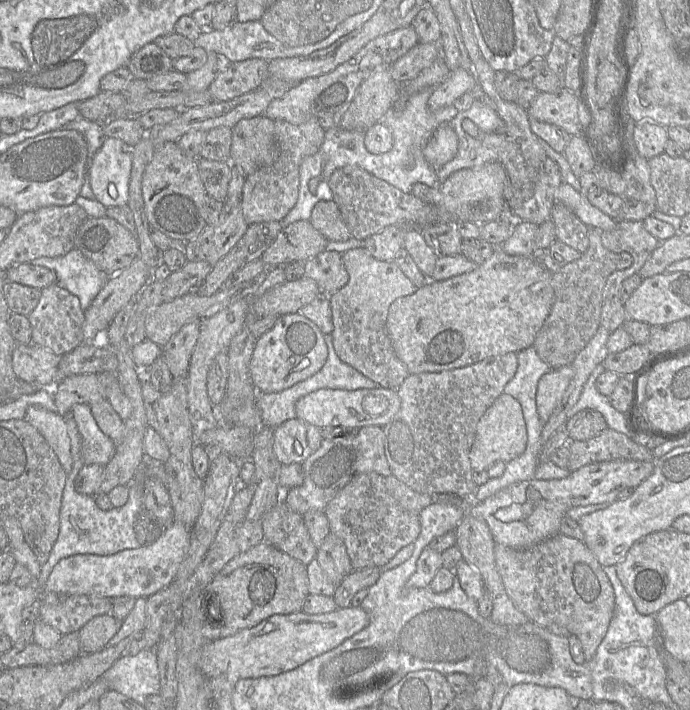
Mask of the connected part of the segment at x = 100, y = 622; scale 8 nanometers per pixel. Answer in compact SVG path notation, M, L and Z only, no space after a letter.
M111 613L92 618L78 632L82 654L102 649L119 631L122 621Z

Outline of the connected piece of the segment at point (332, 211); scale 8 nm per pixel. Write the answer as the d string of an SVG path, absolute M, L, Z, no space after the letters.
M319 201L312 209L309 222L328 241L347 241L352 238L337 204Z

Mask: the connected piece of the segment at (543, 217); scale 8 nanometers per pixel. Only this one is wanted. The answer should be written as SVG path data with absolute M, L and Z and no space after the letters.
M547 157L544 162L544 173L539 173L533 183L533 195L520 205L511 207L506 202L506 220L513 222L530 222L540 226L551 219L555 202L555 192L563 183L560 169L555 161Z

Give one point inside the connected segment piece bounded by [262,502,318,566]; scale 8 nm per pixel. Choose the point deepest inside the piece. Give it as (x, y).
(283, 528)

